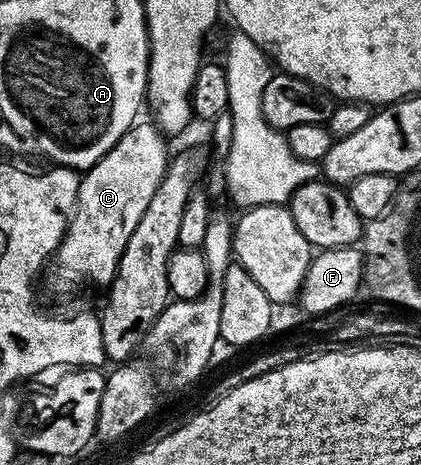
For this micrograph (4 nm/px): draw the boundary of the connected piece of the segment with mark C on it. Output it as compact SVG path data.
M155 123L133 124L131 130L122 134L116 143L94 167L87 169L80 176L80 189L76 199L76 209L68 228L64 231L62 242L52 254L52 259L46 268L46 277L52 283L56 292L64 296L72 296L79 288L93 284L101 290L107 289L116 277L118 262L122 258L122 250L126 250L126 242L130 242L130 234L134 234L134 226L142 222L142 214L146 214L146 206L150 206L150 198L154 198L154 190L162 182L170 163L170 151L165 133L161 132Z

